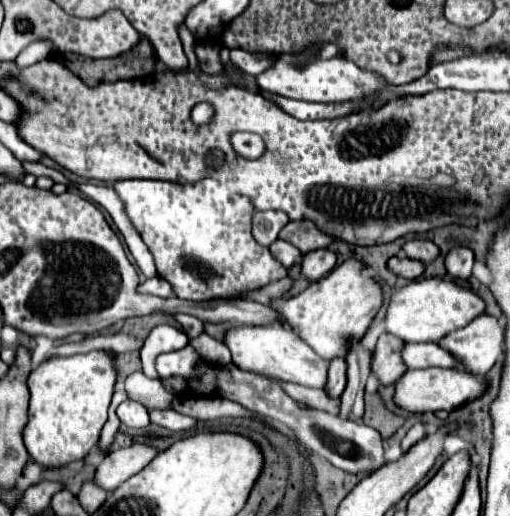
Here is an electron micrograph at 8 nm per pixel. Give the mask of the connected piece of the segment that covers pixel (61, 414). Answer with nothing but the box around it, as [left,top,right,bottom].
[23,350,115,468]

